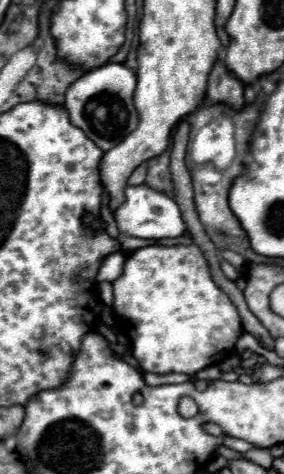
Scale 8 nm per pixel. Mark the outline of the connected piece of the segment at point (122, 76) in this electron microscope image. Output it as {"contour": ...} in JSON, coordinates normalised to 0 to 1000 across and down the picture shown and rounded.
{"contour":[[[373,133],[352,146],[296,154],[232,192],[225,226],[239,234],[246,259],[282,268],[310,293],[324,293],[366,323],[408,310],[437,289],[451,289],[486,264],[486,238],[465,217],[479,188],[479,158],[430,133]]]}

